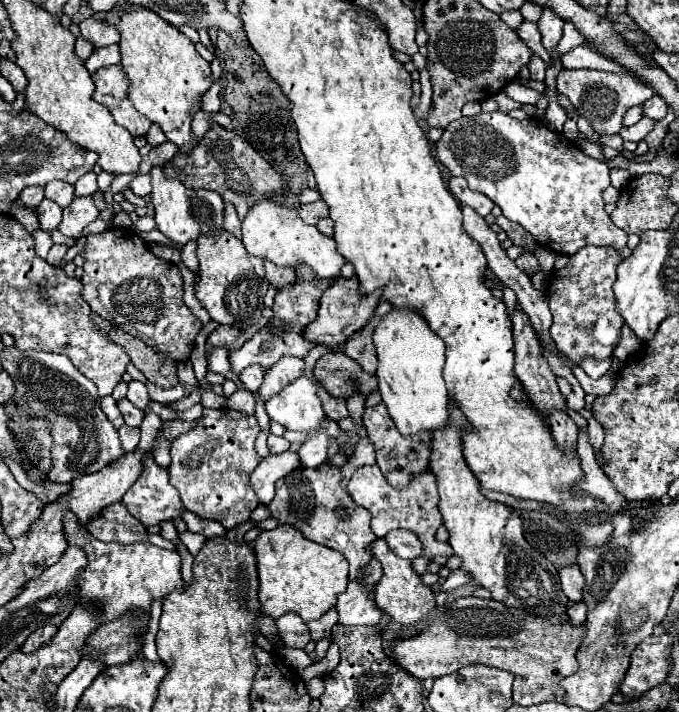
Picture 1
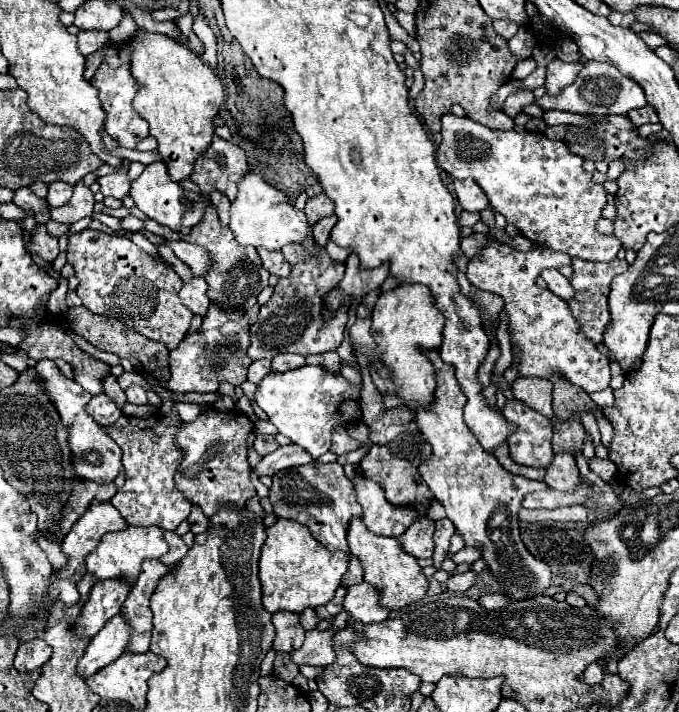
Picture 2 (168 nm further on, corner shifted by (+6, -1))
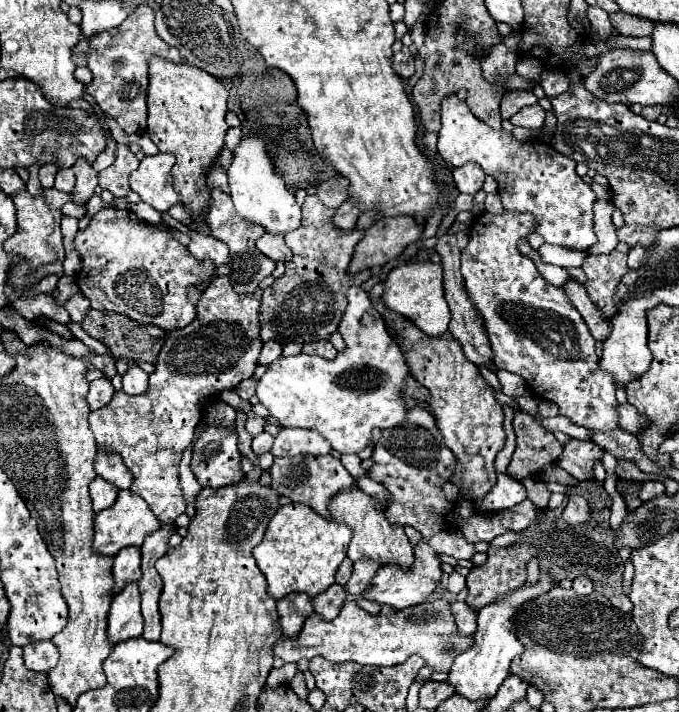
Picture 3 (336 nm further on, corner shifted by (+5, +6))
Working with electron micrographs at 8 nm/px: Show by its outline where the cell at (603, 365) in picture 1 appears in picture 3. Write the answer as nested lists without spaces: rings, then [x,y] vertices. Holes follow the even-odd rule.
[[[481,213],[479,217],[475,217],[471,225],[471,239],[461,251],[461,275],[469,297],[473,299],[485,321],[487,337],[493,349],[493,363],[499,369],[521,375],[537,395],[557,403],[559,413],[567,415],[573,423],[587,429],[611,431],[617,427],[615,383],[613,377],[609,377],[609,373],[605,373],[599,365],[599,357],[595,353],[595,339],[589,333],[589,327],[585,325],[577,309],[573,309],[573,303],[565,297],[565,291],[561,287],[549,285],[539,275],[533,259],[519,253],[517,249],[519,239],[527,237],[533,227],[535,219],[529,213]]]

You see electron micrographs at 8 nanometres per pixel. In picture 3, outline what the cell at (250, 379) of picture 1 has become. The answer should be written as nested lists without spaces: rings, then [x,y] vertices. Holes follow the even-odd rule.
[[[269,341],[263,345],[261,349],[261,357],[259,357],[259,365],[271,365],[277,357],[281,357],[281,345],[277,341]]]

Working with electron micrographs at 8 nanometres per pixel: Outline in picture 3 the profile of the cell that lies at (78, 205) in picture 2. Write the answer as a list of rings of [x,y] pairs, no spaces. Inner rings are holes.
[[[79,159],[75,165],[73,165],[73,171],[75,171],[75,177],[77,177],[77,185],[71,193],[73,197],[73,203],[77,205],[85,205],[93,193],[95,193],[95,187],[97,187],[97,173],[93,171],[93,167],[87,163],[87,159]]]

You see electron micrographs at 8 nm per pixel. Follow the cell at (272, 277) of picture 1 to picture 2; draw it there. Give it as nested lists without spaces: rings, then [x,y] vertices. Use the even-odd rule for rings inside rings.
[[[260,248],[258,254],[260,254],[260,258],[262,258],[264,268],[266,268],[270,274],[274,274],[274,276],[278,276],[278,278],[290,274],[290,264],[284,260],[284,256],[282,256],[280,250]]]

